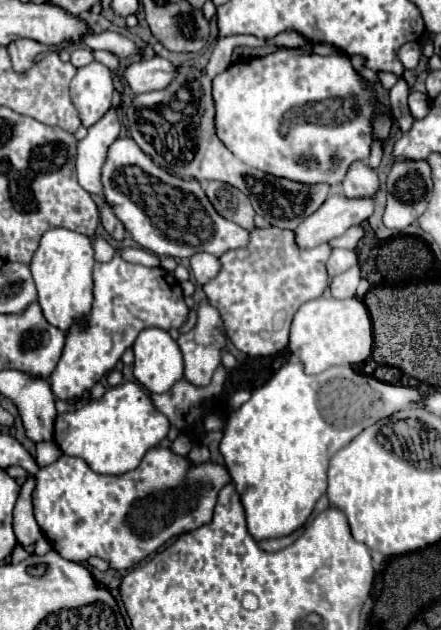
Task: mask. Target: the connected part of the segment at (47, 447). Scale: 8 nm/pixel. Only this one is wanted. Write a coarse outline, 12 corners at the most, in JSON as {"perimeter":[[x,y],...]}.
{"perimeter":[[55,444],[37,446],[37,466],[45,468],[61,456]]}

